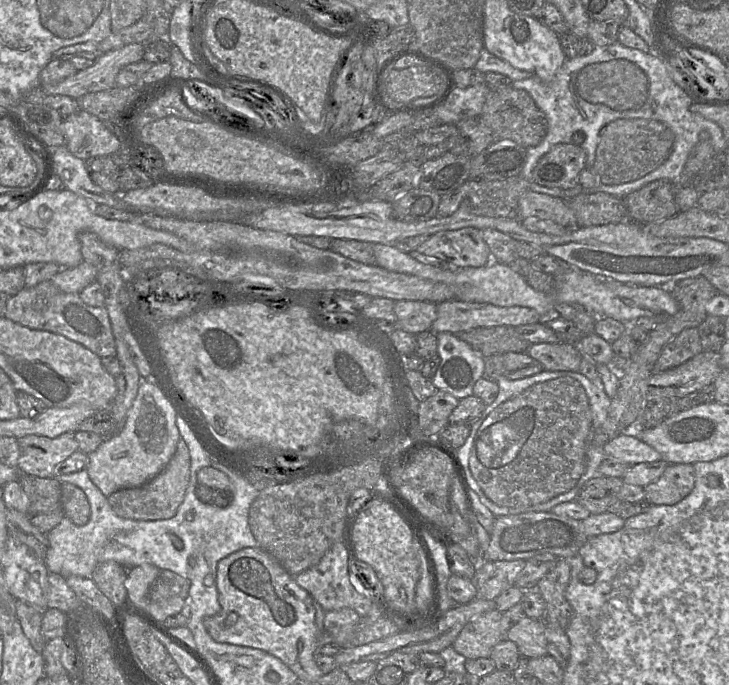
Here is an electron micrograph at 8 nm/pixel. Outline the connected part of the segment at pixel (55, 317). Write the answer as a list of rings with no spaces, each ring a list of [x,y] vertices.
[[[51,280],[31,288],[24,287],[16,295],[10,296],[4,317],[30,329],[62,335],[82,344],[101,358],[116,355],[115,338],[106,307],[87,305],[80,294],[65,293]]]

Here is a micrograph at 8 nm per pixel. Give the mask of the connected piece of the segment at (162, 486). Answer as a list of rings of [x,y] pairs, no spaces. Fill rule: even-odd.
[[[180,437],[176,451],[164,470],[148,483],[121,489],[107,497],[113,511],[124,519],[156,521],[170,519],[183,502],[190,481],[191,457],[188,446]]]

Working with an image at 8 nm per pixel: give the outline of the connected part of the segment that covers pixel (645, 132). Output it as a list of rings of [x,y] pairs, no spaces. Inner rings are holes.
[[[617,119],[602,129],[593,172],[605,185],[638,180],[663,164],[672,152],[674,134],[664,123],[651,119]]]

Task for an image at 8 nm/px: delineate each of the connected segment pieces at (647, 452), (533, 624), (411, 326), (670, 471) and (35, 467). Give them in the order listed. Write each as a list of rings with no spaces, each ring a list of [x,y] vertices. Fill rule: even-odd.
[[[634,426],[630,431],[624,430],[604,444],[606,457],[615,458],[629,465],[642,462],[655,462],[662,458],[653,447],[643,442],[634,433]]]
[[[524,615],[506,631],[505,638],[517,645],[522,657],[537,658],[548,654],[545,630],[544,620]]]
[[[415,300],[395,301],[394,312],[397,316],[395,329],[416,335],[431,330],[437,317],[437,303]]]
[[[669,464],[657,480],[644,487],[644,501],[650,505],[673,505],[689,495],[694,485],[693,464]]]
[[[74,432],[56,438],[27,435],[18,438],[20,457],[18,469],[35,477],[49,478],[54,470],[74,452],[79,450]]]

